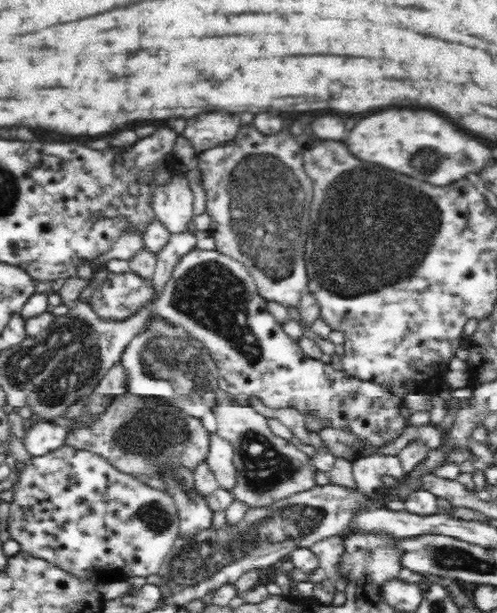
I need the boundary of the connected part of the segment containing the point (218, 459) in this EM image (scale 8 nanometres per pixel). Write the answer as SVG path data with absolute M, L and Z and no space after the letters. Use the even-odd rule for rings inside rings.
M217 432L208 433L208 453L204 462L210 466L220 488L232 489L236 483L236 468L233 464L234 448Z

